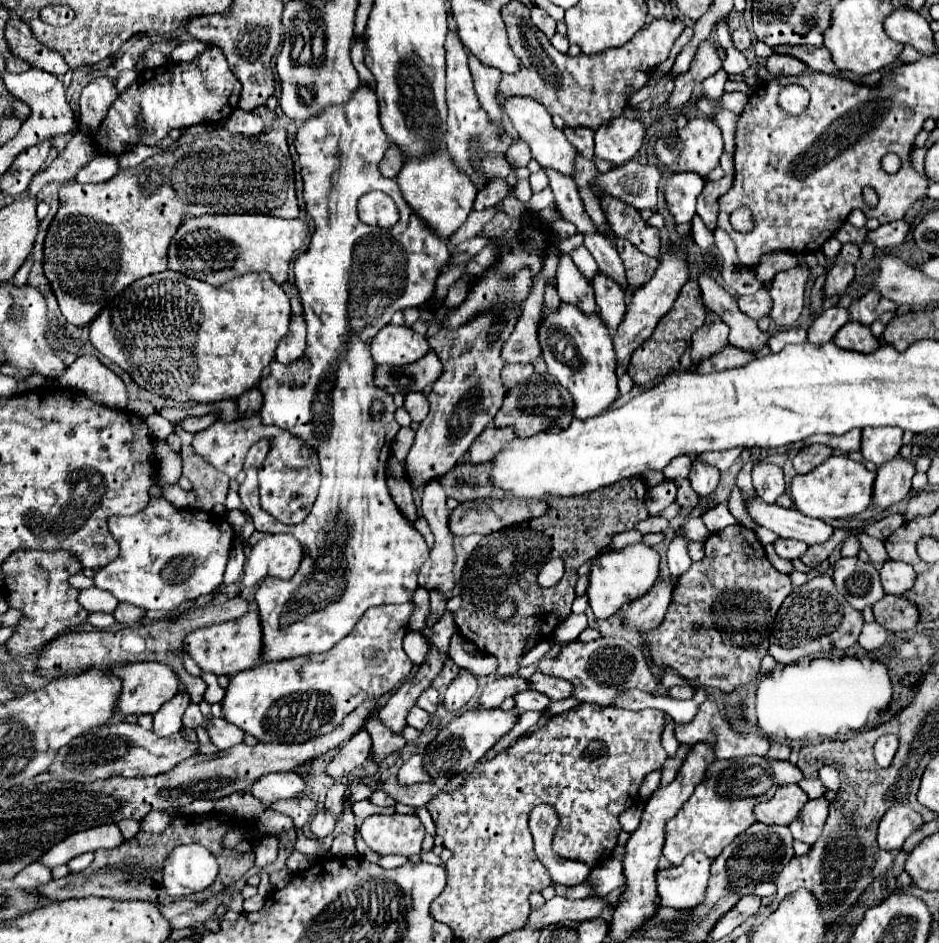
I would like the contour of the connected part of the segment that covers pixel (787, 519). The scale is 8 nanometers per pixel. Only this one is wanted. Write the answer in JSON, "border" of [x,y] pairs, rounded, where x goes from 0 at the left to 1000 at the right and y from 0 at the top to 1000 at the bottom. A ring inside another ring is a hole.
{"border":[[[812,528],[797,532],[794,539],[807,558],[820,560],[831,571],[854,573],[860,579],[880,577],[888,564],[888,558],[884,558],[878,551],[860,549],[846,539],[837,541],[837,539],[831,539],[829,534],[816,534],[812,532]]]}

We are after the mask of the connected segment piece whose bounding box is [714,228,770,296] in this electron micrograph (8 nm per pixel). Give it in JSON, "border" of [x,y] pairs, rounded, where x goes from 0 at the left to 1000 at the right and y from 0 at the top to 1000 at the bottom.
{"border":[[[763,242],[760,244],[760,252],[763,252],[763,263],[767,267],[767,274],[769,274],[769,295],[771,299],[788,314],[788,312],[803,312],[807,310],[809,305],[818,305],[820,301],[818,299],[809,299],[803,295],[803,288],[801,284],[794,284],[786,278],[784,274],[784,263],[782,263],[782,257],[777,255],[777,250]]]}

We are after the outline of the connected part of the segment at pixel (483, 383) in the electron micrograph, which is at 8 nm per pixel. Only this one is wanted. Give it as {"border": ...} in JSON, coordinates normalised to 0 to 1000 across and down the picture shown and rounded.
{"border":[[[522,324],[522,329],[511,331],[492,348],[471,348],[464,356],[456,358],[458,369],[469,378],[473,394],[456,418],[458,439],[443,456],[441,471],[430,492],[441,517],[449,517],[460,507],[481,498],[498,479],[507,462],[524,450],[524,443],[532,435],[539,418],[532,399],[539,384],[532,380],[532,371],[541,361],[541,354],[547,350],[550,339],[554,339],[554,333],[556,327],[552,324]]]}

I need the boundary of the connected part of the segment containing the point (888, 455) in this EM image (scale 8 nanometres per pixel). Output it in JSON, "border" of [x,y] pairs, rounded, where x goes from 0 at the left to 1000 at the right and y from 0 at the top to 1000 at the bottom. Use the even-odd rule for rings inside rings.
{"border":[[[929,454],[918,456],[918,484],[933,494],[956,484],[961,475],[961,456],[958,454]]]}

